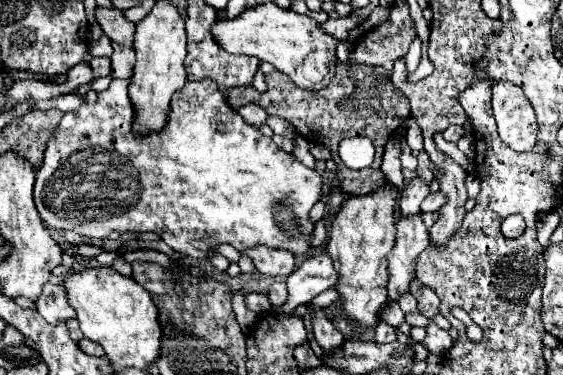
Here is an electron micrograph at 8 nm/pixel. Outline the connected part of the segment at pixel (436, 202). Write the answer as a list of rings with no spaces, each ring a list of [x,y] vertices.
[[[436,192],[436,194],[430,194],[430,196],[424,200],[424,204],[422,204],[422,210],[424,210],[424,212],[434,212],[434,210],[442,208],[444,204],[446,204],[446,198],[444,198],[444,194],[442,194],[442,192]]]

